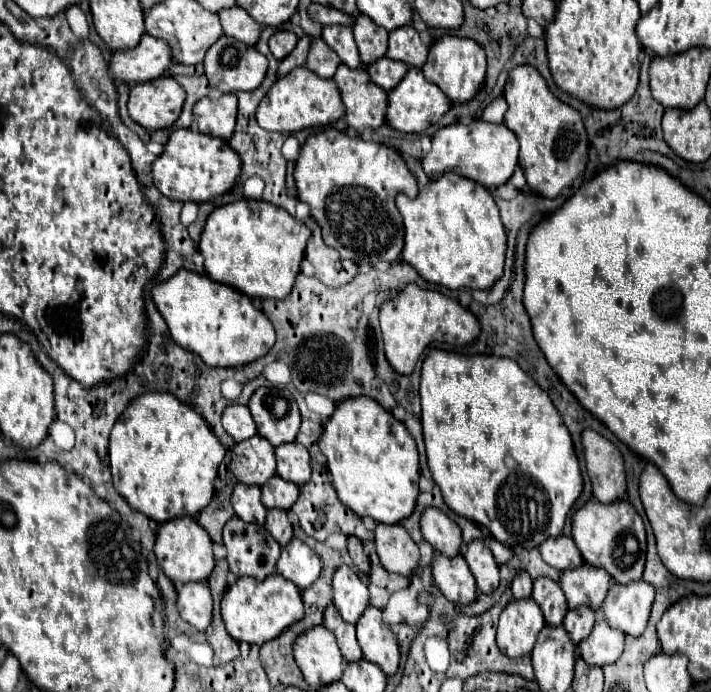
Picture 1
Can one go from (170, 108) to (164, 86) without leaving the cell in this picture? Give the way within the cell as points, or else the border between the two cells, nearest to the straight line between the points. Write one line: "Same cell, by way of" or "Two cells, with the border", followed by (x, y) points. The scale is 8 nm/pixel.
Same cell, by way of (176, 102)

